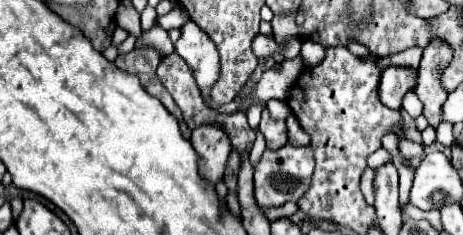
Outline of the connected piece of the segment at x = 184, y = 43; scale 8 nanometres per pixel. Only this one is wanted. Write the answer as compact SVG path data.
M188 21L182 27L182 35L174 43L174 47L176 47L176 53L192 69L204 103L220 115L230 115L230 113L238 111L236 103L220 105L210 99L210 89L220 75L220 57L218 57L218 51L216 51L216 45L212 43L212 39L194 21Z

